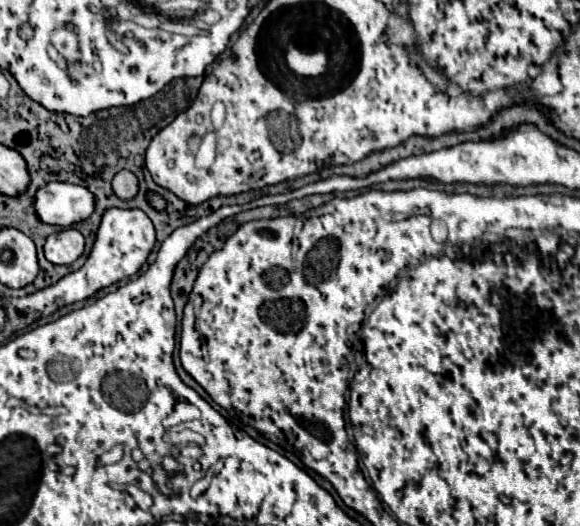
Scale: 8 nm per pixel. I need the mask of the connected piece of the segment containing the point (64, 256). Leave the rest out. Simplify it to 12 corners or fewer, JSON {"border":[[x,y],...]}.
{"border":[[75,228],[51,234],[43,246],[53,264],[71,264],[85,240]]}

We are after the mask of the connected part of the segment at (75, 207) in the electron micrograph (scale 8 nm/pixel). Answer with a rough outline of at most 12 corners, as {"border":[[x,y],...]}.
{"border":[[85,186],[37,188],[41,222],[67,228],[93,212]]}

